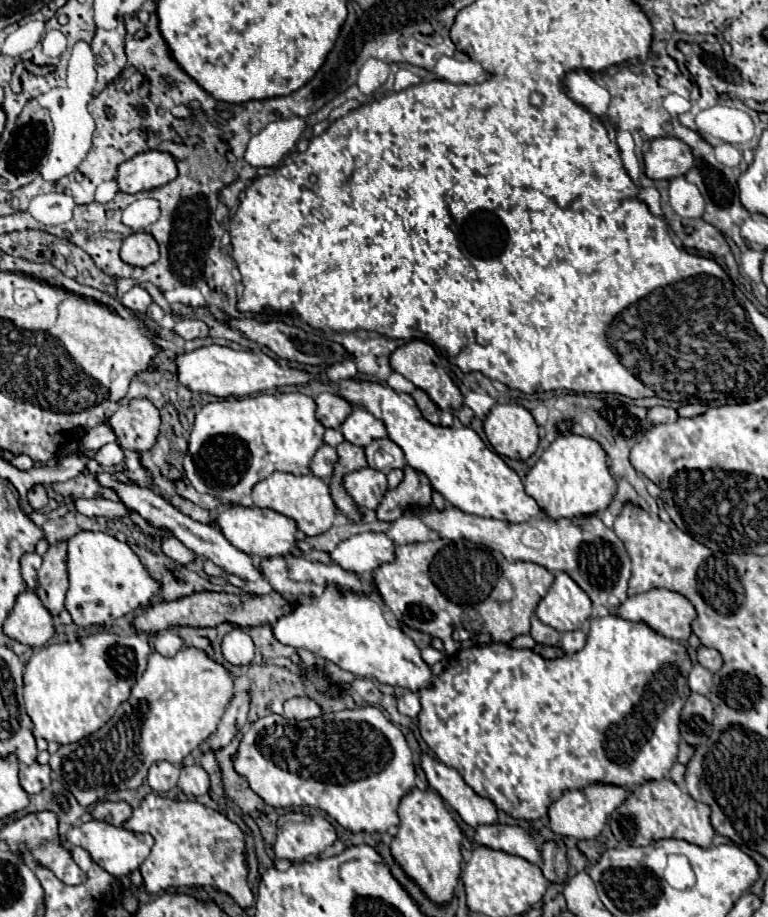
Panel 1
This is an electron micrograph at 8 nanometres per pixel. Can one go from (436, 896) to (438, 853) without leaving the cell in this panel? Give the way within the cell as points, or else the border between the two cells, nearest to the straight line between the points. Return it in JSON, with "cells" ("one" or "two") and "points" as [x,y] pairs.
{"cells":"one","points":[[435,874]]}

